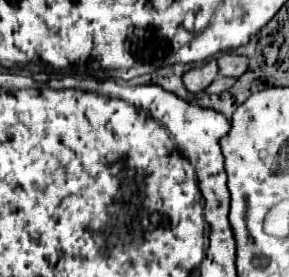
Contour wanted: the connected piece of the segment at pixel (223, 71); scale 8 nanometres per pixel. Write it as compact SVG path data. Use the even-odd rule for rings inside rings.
M223 53L223 55L217 59L217 65L219 65L219 75L239 77L239 75L245 73L245 69L247 69L247 59L241 57L241 55Z

